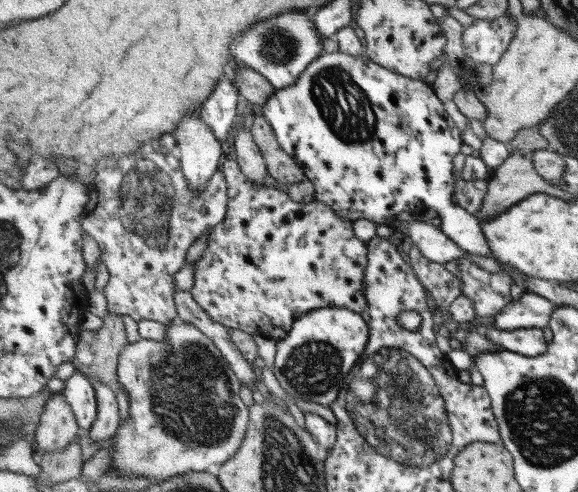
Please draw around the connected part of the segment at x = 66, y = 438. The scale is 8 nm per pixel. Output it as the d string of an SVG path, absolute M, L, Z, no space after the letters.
M63 390L55 392L45 404L33 441L43 453L63 450L75 442L79 427L77 415Z

